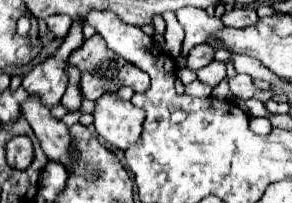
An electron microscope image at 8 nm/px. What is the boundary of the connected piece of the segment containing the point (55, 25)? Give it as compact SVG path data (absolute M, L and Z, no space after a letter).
M49 16L47 18L47 26L49 26L49 30L57 36L57 38L63 38L67 32L69 32L69 28L71 28L71 18L69 16Z

